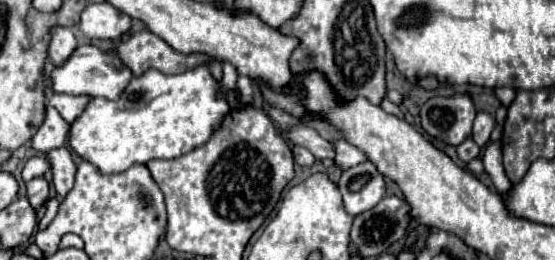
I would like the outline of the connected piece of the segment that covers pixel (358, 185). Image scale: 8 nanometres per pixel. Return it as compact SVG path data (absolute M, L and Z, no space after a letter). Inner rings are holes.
M370 161L342 171L338 189L350 215L360 215L362 211L372 209L384 197L386 191L384 177Z

